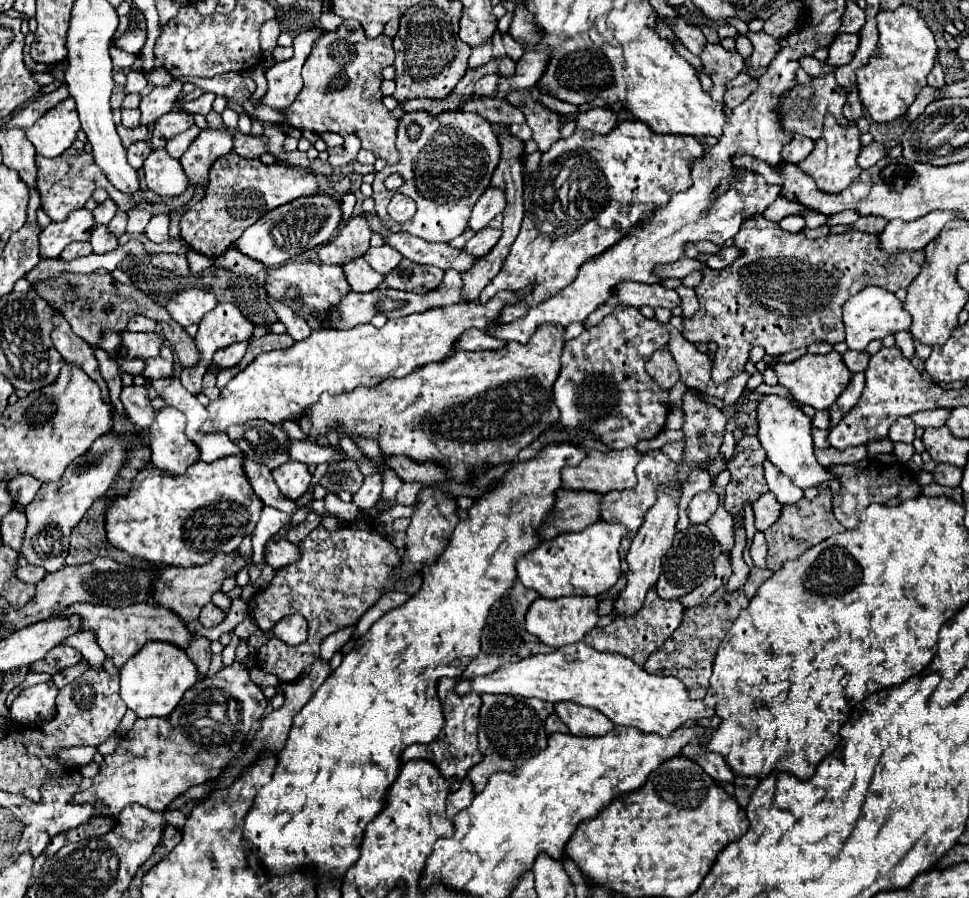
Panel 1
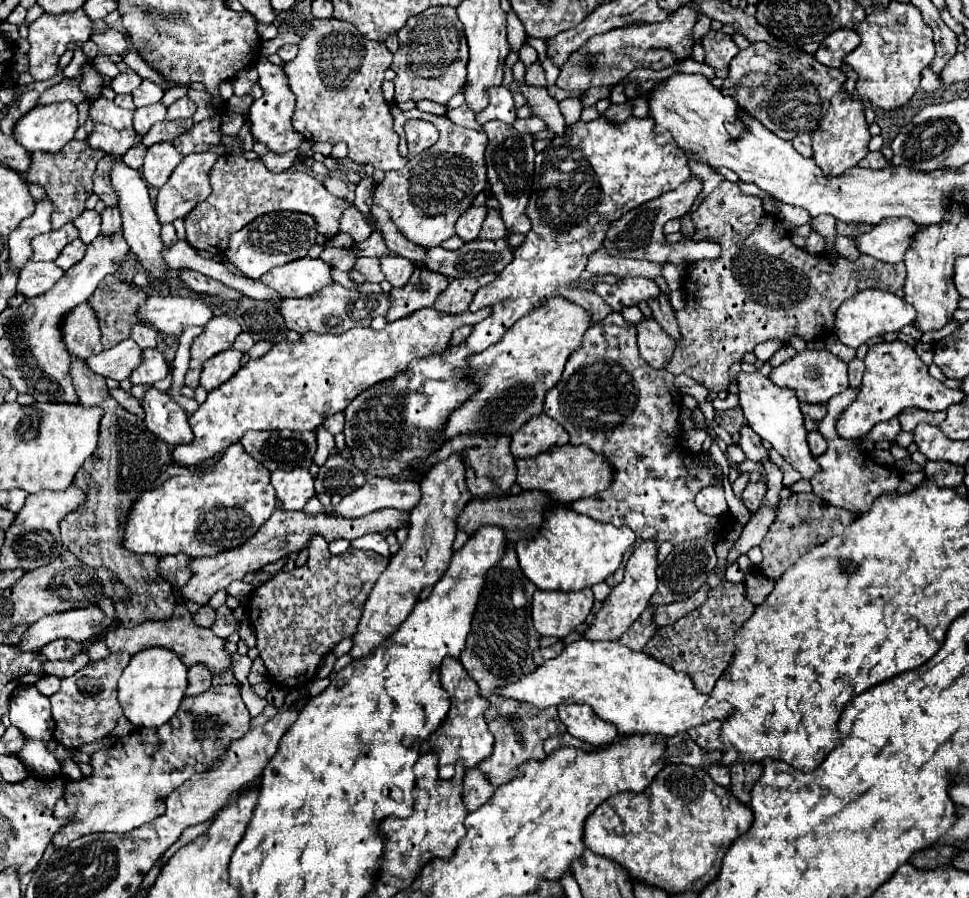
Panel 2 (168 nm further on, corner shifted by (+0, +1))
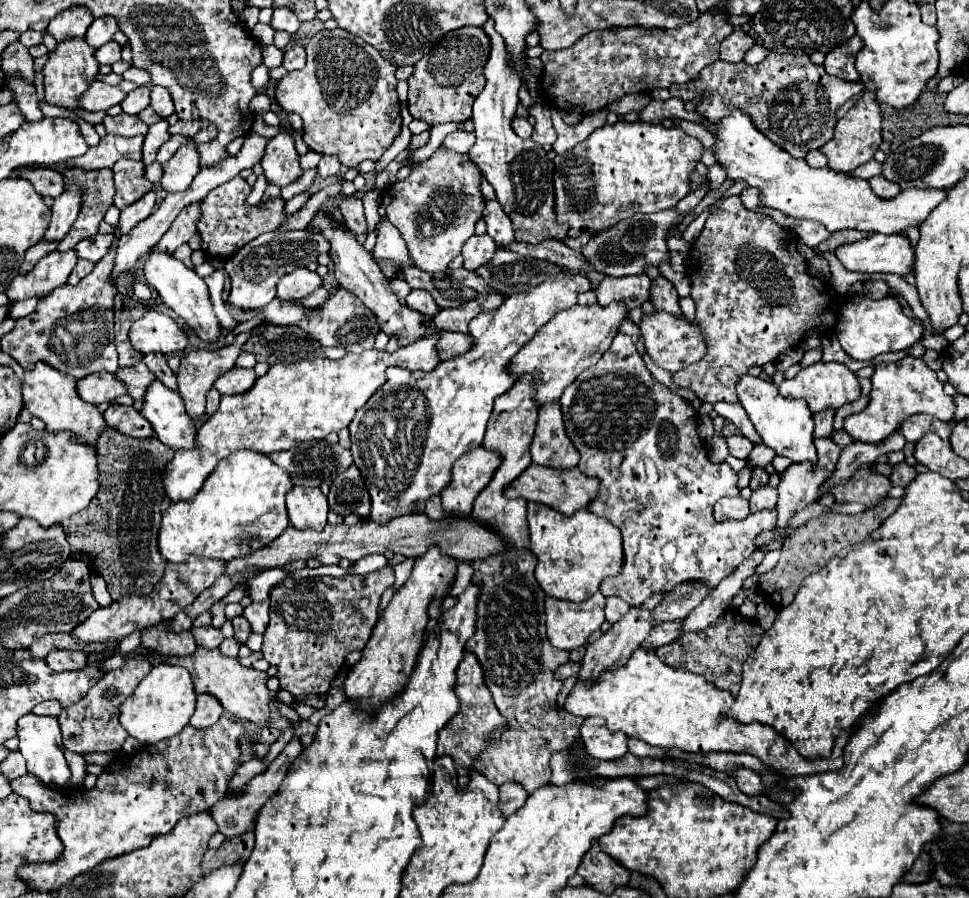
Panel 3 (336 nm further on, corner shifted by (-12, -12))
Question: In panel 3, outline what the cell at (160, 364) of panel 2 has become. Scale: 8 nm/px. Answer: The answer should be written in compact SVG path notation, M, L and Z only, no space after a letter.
M139 362L139 364L133 364L129 368L119 368L117 380L121 380L127 388L127 394L135 402L139 402L139 400L143 400L145 390L155 380L155 376L153 376L153 372L149 372L149 368L143 362Z

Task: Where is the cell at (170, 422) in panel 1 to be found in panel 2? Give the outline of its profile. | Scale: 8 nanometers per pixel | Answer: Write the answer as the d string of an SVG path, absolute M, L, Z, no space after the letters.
M149 387L141 405L145 409L143 421L147 429L161 441L169 443L169 447L177 447L181 443L193 441L187 413L175 401L171 401L169 395Z

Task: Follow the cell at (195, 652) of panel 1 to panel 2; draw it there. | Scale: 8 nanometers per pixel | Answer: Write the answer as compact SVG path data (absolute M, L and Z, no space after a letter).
M197 663L197 665L189 667L187 695L199 695L199 693L207 691L211 687L211 681L213 681L213 673L209 671L209 667L205 667L205 663Z

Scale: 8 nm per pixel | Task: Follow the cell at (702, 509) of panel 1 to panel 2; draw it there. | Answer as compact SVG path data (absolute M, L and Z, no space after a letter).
M705 487L697 493L695 497L695 505L701 513L705 515L723 515L727 511L727 503L725 503L725 495L723 495L723 489L721 487Z

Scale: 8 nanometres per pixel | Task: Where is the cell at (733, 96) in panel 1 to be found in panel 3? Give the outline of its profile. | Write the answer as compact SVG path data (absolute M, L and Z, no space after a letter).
M771 52L757 66L717 60L705 66L697 78L685 84L673 84L669 92L683 102L703 96L695 110L709 122L719 122L723 116L737 108L745 112L753 120L753 126L769 140L773 140L773 144L781 146L793 158L805 158L809 150L821 148L833 138L837 108L855 94L863 92L863 84L861 80L847 82L837 76L829 76L823 66L813 64L809 56Z

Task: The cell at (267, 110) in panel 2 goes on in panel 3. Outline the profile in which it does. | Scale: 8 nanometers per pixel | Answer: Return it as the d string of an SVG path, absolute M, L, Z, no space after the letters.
M281 128L281 134L277 134L267 144L267 152L261 160L263 174L269 184L275 184L279 188L297 182L303 176L303 170L299 166L299 154L293 144L291 130Z

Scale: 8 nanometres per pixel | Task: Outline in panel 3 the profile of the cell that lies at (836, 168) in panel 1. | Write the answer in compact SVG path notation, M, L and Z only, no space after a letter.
M865 90L863 96L837 122L833 138L825 146L821 146L821 152L827 156L831 170L849 174L857 166L869 162L873 158L875 150L879 148L879 144L881 144L881 108L879 108L875 96L869 90Z

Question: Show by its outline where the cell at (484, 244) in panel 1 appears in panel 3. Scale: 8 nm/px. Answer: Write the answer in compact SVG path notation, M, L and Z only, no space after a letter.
M497 200L485 202L483 220L487 224L487 234L495 240L497 246L505 246L505 244L513 242L513 224L511 224L509 216L505 216L505 212Z

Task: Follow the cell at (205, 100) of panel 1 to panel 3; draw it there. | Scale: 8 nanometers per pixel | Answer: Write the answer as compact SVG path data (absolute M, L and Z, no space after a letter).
M179 120L177 124L173 124L169 128L171 134L181 134L181 136L187 136L187 138L193 138L199 130L201 130L201 122L199 120L189 120L189 122Z

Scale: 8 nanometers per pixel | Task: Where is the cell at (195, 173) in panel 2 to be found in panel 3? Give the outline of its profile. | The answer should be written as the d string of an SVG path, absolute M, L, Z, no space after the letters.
M199 204L183 208L183 212L175 218L171 228L165 232L165 236L155 244L155 248L165 254L173 254L175 248L187 244L189 238L197 234L197 216L199 216Z

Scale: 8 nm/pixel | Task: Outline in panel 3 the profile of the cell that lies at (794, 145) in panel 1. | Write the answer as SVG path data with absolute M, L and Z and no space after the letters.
M811 150L811 152L805 156L805 160L807 160L807 164L809 164L811 168L825 168L825 166L827 166L827 158L825 158L819 150Z

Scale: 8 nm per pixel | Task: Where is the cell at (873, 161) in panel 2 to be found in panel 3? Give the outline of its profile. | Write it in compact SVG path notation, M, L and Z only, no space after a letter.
M873 176L869 180L869 184L871 184L871 190L875 192L875 196L885 198L885 200L891 200L899 192L899 186L893 184L893 182L889 182L889 180L885 180L883 176Z

